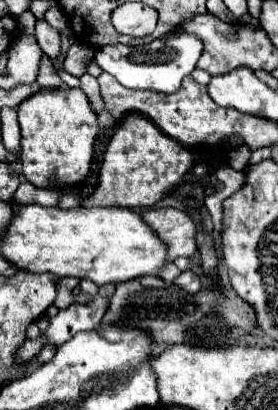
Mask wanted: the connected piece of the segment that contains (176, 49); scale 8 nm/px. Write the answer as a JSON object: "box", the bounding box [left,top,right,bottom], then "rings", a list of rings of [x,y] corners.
{"box":[94,31,202,93],"rings":[[[172,31],[160,39],[154,39],[148,45],[106,45],[96,49],[94,61],[102,67],[102,71],[114,75],[128,89],[150,89],[158,93],[176,93],[182,85],[182,79],[188,77],[202,53],[202,41],[196,35]]]}

